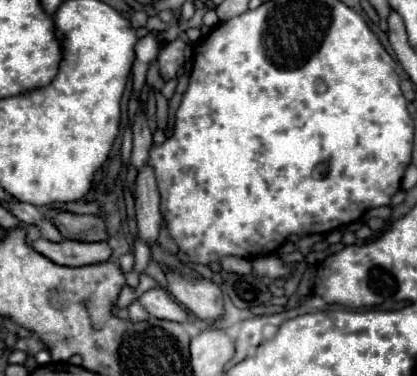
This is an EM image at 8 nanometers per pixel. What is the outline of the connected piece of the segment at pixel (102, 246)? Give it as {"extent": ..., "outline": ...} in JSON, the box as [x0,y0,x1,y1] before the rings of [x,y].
{"extent":[33,238,111,266],"outline":[[[39,238],[33,242],[33,248],[61,266],[89,266],[111,260],[111,246],[107,242],[99,242],[97,246],[97,242],[77,242],[77,240],[51,242]]]}

